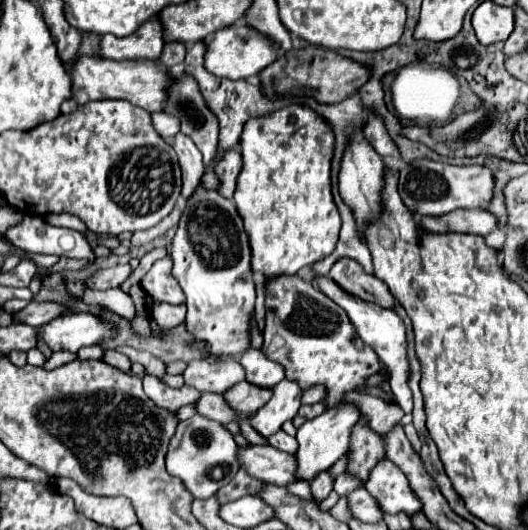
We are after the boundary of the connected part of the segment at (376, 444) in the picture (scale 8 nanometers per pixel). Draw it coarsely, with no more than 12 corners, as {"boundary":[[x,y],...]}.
{"boundary":[[368,418],[354,426],[348,472],[366,476],[384,458],[380,434]]}

